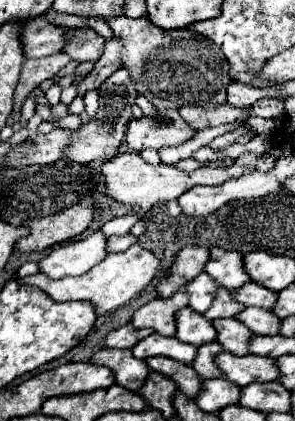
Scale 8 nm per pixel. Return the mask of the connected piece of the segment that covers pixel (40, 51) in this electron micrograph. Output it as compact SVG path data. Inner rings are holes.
M34 17L22 29L22 45L28 59L54 55L68 43L68 29L50 23L50 19Z

